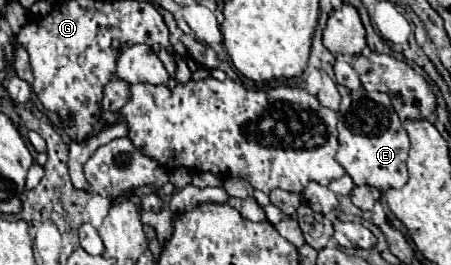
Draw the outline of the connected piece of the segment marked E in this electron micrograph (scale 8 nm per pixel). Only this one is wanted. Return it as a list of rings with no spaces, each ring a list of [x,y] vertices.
[[[360,88],[342,96],[338,112],[338,140],[340,148],[336,160],[358,186],[368,184],[386,192],[390,188],[402,188],[408,182],[406,158],[410,142],[388,94]]]

